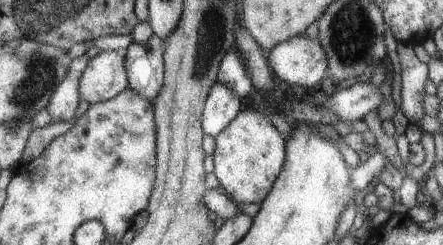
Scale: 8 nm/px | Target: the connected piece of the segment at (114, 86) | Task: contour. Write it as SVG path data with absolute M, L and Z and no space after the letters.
M101 51L90 60L82 74L81 98L90 105L103 102L118 95L128 83L122 51Z

